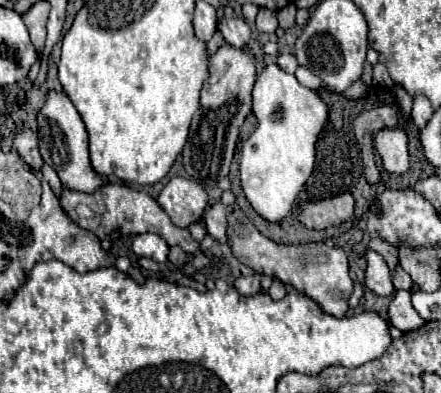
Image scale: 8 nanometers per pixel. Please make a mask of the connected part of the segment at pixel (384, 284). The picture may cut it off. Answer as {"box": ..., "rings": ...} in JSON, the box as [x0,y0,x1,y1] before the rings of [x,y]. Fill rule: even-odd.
{"box":[365,250,395,296],"rings":[[[365,250],[365,286],[379,296],[393,296],[395,288],[391,282],[391,270],[387,262],[375,250]]]}

